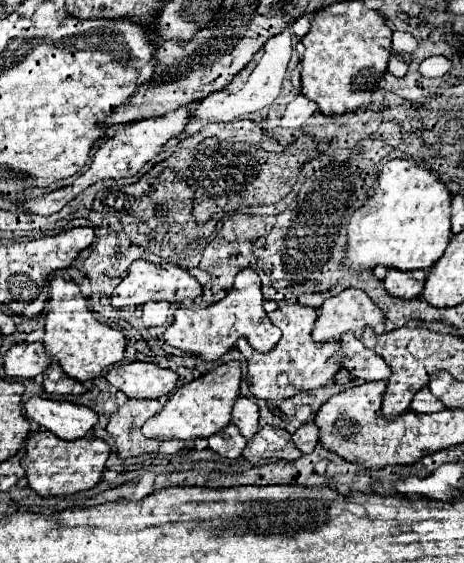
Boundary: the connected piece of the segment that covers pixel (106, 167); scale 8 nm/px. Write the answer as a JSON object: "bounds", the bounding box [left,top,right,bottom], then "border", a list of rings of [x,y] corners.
{"bounds":[21,107,191,215],"border":[[[179,107],[177,111],[171,111],[163,117],[153,117],[153,119],[145,119],[145,121],[137,121],[137,123],[131,123],[127,129],[123,131],[117,131],[111,139],[107,139],[97,151],[95,151],[95,159],[91,163],[91,167],[81,175],[77,177],[69,187],[63,187],[63,189],[57,189],[49,195],[43,195],[39,199],[31,199],[31,201],[25,201],[21,207],[25,211],[33,211],[33,213],[39,213],[39,215],[51,215],[51,213],[57,213],[61,211],[69,201],[73,201],[79,193],[83,193],[89,185],[101,181],[101,179],[123,179],[123,177],[131,177],[135,175],[147,161],[151,161],[163,147],[167,141],[171,139],[179,139],[179,135],[185,131],[185,125],[189,123],[189,117],[191,117],[191,107]]]}

